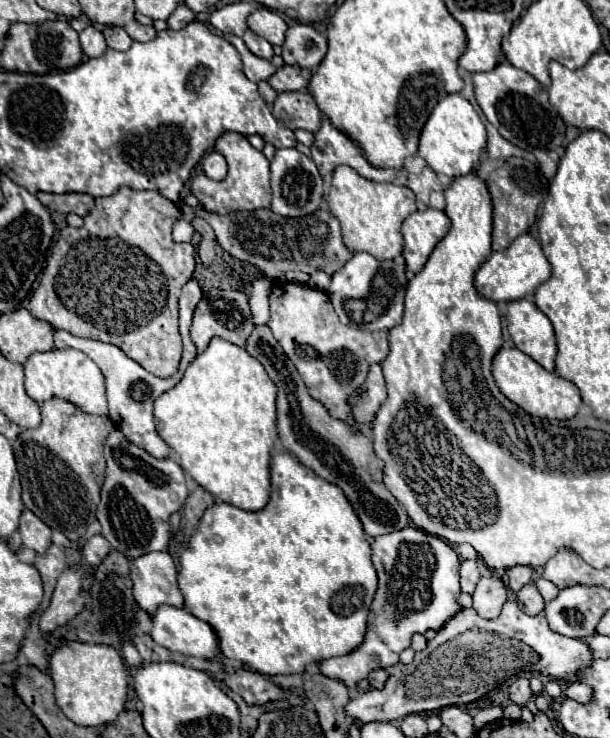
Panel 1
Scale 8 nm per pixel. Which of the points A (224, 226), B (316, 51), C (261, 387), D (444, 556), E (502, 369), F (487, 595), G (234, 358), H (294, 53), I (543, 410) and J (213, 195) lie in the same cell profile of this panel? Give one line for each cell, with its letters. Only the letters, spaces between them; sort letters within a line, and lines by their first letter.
A
B H
C G
D
E I
F
J

